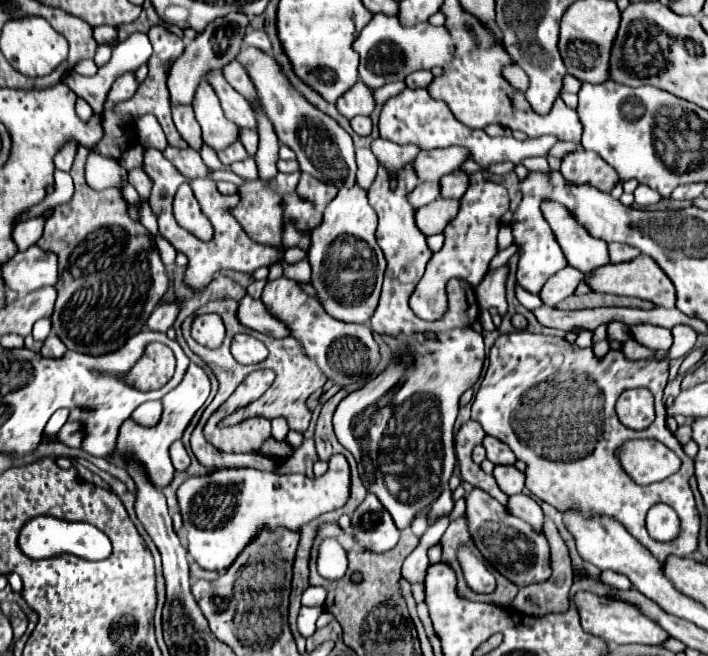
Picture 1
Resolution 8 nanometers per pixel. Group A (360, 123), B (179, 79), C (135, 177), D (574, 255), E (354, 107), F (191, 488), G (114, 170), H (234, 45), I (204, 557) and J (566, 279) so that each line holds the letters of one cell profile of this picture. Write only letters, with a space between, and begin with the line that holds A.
A
B H
C
D
E
F I
G
J

